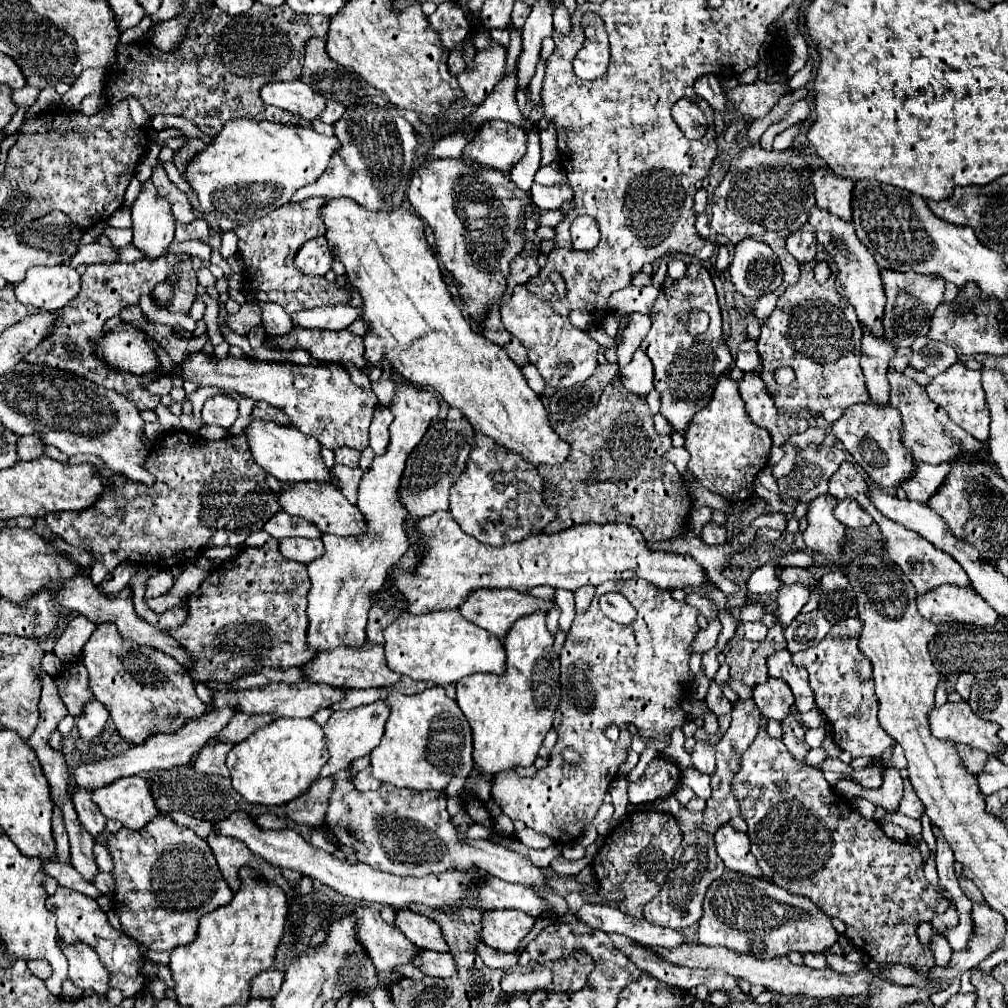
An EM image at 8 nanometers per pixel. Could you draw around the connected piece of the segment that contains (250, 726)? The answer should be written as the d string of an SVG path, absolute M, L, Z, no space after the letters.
M236 713L234 719L230 719L230 723L214 739L210 739L210 743L206 743L206 747L212 743L218 743L218 741L234 745L234 743L246 739L248 735L252 735L256 729L266 727L274 719L276 719L274 715L242 715L242 713Z

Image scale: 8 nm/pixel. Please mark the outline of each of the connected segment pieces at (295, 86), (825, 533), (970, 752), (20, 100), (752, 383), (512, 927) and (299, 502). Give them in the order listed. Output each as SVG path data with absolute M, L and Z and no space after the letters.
M300 79L266 83L266 87L262 87L260 91L260 97L266 105L298 113L306 121L318 119L318 115L324 109L324 99L318 93L314 93L310 87L306 87L306 83L302 83Z
M826 493L818 495L814 501L808 503L808 527L804 531L804 543L822 555L826 555L830 561L838 559L840 547L846 541L846 527L838 523L832 509L836 507L836 499Z
M964 743L958 745L958 753L962 757L962 763L968 767L968 771L976 773L976 775L978 775L978 771L982 771L982 767L986 765L986 759L988 759L988 755L984 755L984 751L978 751L976 747L966 747Z
M26 85L26 87L18 89L18 91L14 91L12 101L14 101L14 105L18 105L18 107L22 107L22 105L34 105L38 93L40 93L40 89Z
M756 371L744 373L744 377L738 381L738 391L746 403L750 419L770 433L774 445L782 447L790 435L808 429L808 421L804 417L786 415L774 407L772 397L768 395L766 385Z
M486 911L480 937L494 949L516 951L532 927L534 917L522 911Z
M282 483L282 491L276 495L280 507L286 513L298 515L314 523L322 533L334 533L346 537L346 535L360 535L366 531L364 517L358 511L358 507L348 503L348 499L332 483Z

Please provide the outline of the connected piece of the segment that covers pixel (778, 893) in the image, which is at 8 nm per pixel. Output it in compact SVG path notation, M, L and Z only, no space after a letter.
M724 871L706 891L698 937L704 945L722 945L754 955L756 959L774 959L790 951L824 953L836 943L838 933L832 925L832 917L818 911L810 899L792 895L766 879Z

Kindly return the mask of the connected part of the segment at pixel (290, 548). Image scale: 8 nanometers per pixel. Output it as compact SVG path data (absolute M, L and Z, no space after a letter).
M280 539L280 551L286 559L298 563L312 563L314 559L324 555L324 547L320 539Z

